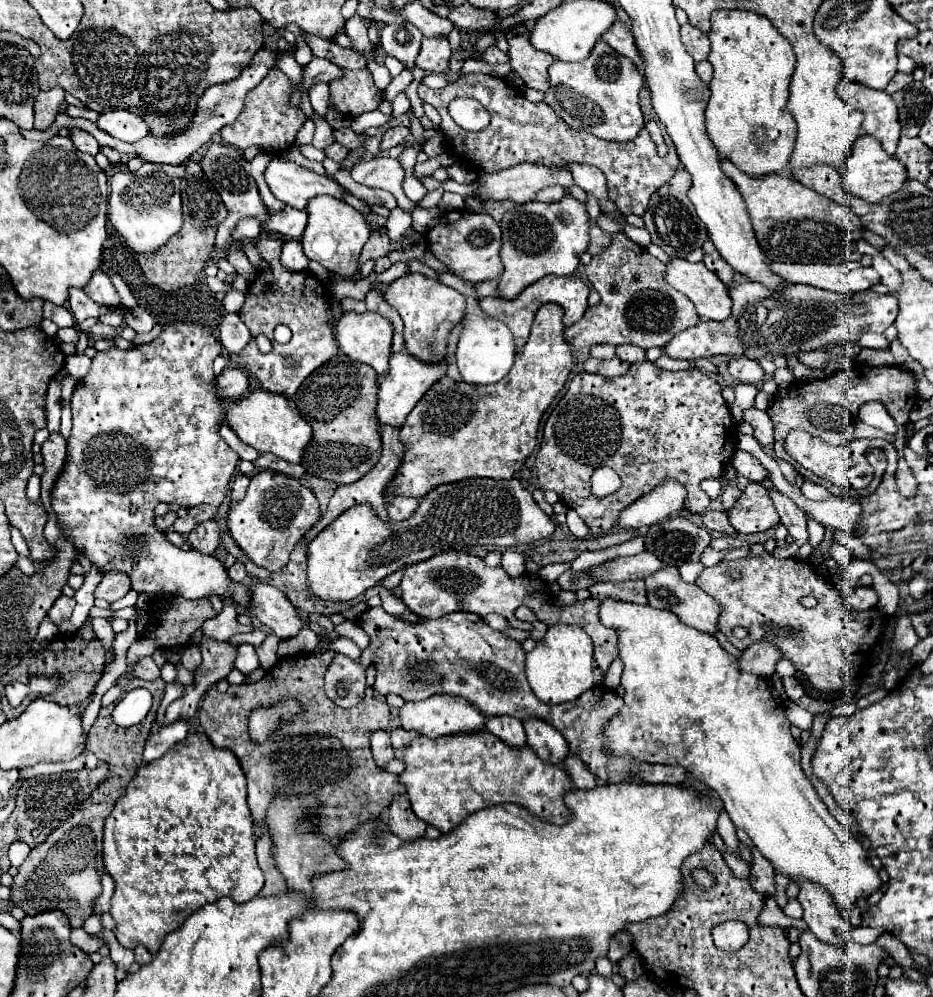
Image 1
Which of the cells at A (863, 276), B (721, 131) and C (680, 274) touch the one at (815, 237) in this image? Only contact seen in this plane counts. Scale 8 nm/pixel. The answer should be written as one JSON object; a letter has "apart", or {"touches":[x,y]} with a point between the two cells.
{"A":{"touches":[808,262]},"B":{"touches":[746,172]},"C":"apart"}

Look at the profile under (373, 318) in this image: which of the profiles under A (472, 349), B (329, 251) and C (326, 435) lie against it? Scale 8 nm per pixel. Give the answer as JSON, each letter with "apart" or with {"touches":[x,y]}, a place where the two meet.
{"A":"apart","B":"apart","C":{"touches":[360,362]}}

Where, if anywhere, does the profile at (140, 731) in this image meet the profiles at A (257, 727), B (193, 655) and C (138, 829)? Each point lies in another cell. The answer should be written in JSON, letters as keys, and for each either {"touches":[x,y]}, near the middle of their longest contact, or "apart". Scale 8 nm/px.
{"A":"apart","B":"apart","C":{"touches":[106,819]}}

